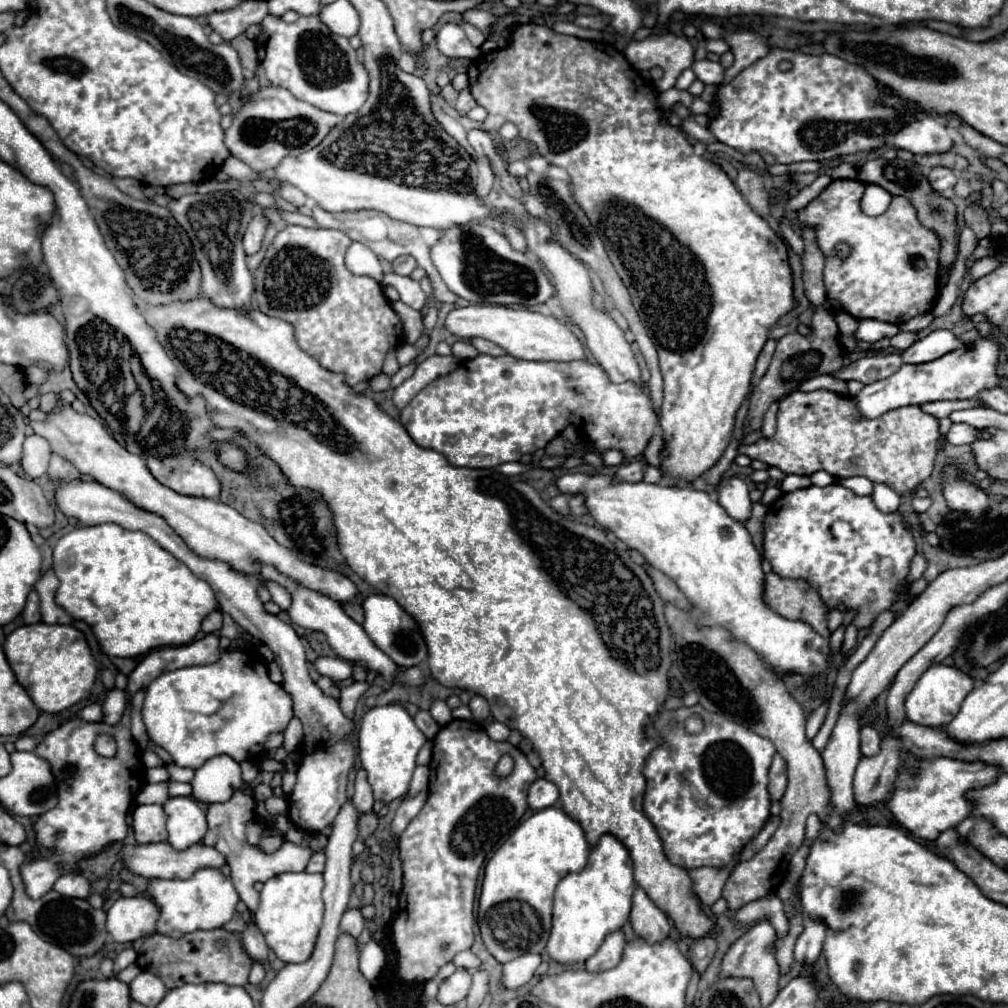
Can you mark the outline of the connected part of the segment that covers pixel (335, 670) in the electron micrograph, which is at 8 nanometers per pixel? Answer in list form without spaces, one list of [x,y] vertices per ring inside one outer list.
[[[318,657],[314,661],[318,675],[326,675],[334,681],[344,681],[352,675],[352,665],[340,657]]]

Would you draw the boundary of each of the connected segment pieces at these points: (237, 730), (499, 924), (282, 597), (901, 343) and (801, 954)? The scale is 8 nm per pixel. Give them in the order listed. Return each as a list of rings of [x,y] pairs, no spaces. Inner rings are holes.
[[[224,651],[216,663],[184,667],[162,673],[146,689],[142,719],[150,739],[166,749],[178,767],[198,769],[216,755],[230,755],[232,759],[250,761],[258,765],[266,757],[266,741],[272,733],[286,731],[292,719],[292,699],[286,691],[268,677],[266,665],[254,653]]]
[[[548,807],[548,809],[536,811],[526,821],[522,821],[518,829],[498,847],[498,851],[486,863],[486,869],[484,869],[484,883],[482,883],[480,909],[478,909],[478,925],[480,925],[482,941],[486,949],[496,957],[496,961],[506,963],[524,953],[544,951],[544,945],[552,927],[550,921],[552,921],[554,889],[562,877],[582,871],[582,867],[586,867],[588,855],[590,855],[590,845],[584,837],[580,823],[568,817],[560,807]]]
[[[264,581],[264,585],[266,585],[266,589],[270,591],[272,601],[274,601],[282,611],[286,611],[286,609],[292,605],[292,595],[290,595],[282,585],[278,585],[278,583],[274,583],[274,581]]]
[[[898,333],[896,337],[890,339],[890,345],[892,345],[894,349],[898,349],[898,351],[904,351],[904,349],[908,349],[914,341],[916,341],[916,333]]]
[[[804,917],[802,921],[804,931],[800,933],[800,937],[796,939],[796,947],[794,947],[794,959],[810,965],[814,963],[820,953],[822,953],[822,943],[824,943],[824,931],[826,925],[820,919],[812,919],[812,917]]]

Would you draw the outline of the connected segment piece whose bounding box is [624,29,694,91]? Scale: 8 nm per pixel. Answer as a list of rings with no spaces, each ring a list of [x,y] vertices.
[[[654,29],[654,33],[644,41],[630,41],[624,55],[632,67],[638,67],[638,71],[648,71],[656,65],[664,69],[664,77],[654,83],[658,91],[674,89],[682,71],[694,63],[694,49],[686,37],[672,33],[658,35],[658,29]]]

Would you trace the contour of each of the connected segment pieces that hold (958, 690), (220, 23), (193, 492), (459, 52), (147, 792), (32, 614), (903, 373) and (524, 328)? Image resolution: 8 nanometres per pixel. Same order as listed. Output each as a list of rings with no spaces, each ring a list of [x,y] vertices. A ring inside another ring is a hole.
[[[934,665],[930,667],[914,685],[910,695],[906,697],[906,717],[914,723],[922,723],[928,727],[944,727],[948,725],[960,711],[962,701],[974,689],[974,679],[950,665]]]
[[[244,1],[238,7],[222,13],[208,15],[210,27],[222,35],[224,41],[232,41],[242,35],[252,23],[260,23],[268,15],[266,1]]]
[[[150,455],[146,457],[146,465],[156,481],[180,495],[218,499],[222,491],[222,483],[214,475],[214,471],[192,455]]]
[[[448,23],[444,25],[438,35],[436,35],[436,43],[438,43],[438,51],[446,57],[466,57],[466,59],[476,59],[482,51],[478,47],[474,47],[466,33],[462,31],[460,25]]]
[[[148,783],[136,797],[139,805],[164,804],[166,799],[168,799],[168,795],[166,795],[166,783],[162,783],[162,785],[152,785],[152,783]]]
[[[32,591],[28,595],[26,607],[22,611],[22,617],[24,617],[24,623],[38,623],[40,621],[40,597],[38,597],[36,591]]]
[[[980,339],[974,345],[968,345],[966,351],[952,351],[950,355],[944,355],[942,359],[922,363],[922,365],[902,365],[894,375],[888,379],[864,385],[864,389],[856,395],[858,409],[864,417],[876,419],[886,411],[904,407],[904,405],[922,405],[928,401],[940,401],[940,399],[970,399],[978,391],[984,391],[986,387],[996,387],[998,375],[996,375],[996,363],[998,363],[1000,345],[994,339]]]
[[[468,305],[468,307],[454,307],[446,315],[444,327],[460,337],[460,339],[474,339],[482,337],[500,345],[508,355],[518,359],[532,359],[532,361],[574,361],[584,359],[582,343],[576,335],[568,329],[568,325],[556,317],[544,317],[540,313],[528,309],[512,309],[506,305]]]

